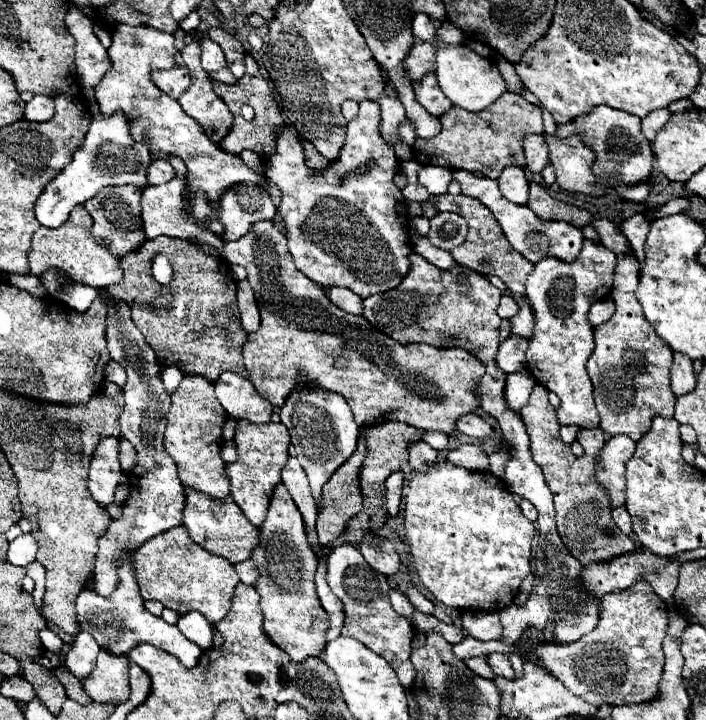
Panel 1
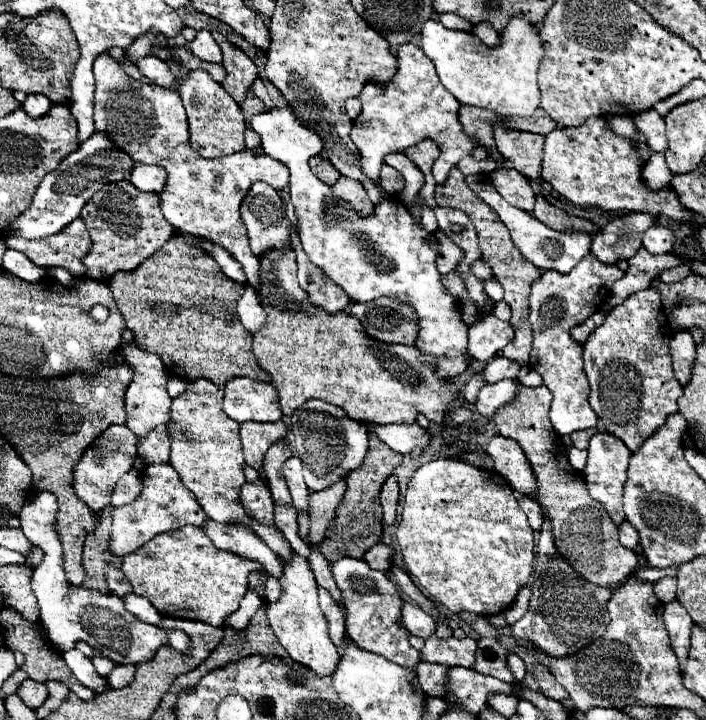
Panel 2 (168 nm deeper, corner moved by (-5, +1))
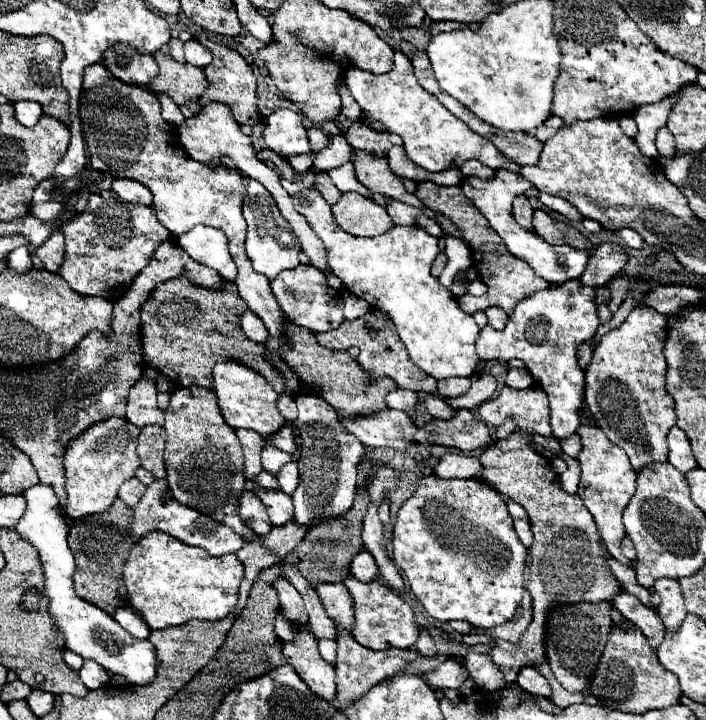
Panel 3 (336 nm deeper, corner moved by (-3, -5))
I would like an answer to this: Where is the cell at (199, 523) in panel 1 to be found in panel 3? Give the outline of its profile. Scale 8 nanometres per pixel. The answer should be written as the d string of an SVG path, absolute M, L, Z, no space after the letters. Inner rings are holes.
M281 576L273 582L273 586L279 592L279 602L281 602L281 610L283 610L285 618L291 622L307 622L301 594Z

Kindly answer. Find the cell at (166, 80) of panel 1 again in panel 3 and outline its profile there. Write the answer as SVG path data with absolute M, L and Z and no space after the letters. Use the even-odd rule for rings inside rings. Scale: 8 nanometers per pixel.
M113 46L103 60L107 70L127 84L147 86L159 74L153 56L137 54L137 50L131 50L131 46Z

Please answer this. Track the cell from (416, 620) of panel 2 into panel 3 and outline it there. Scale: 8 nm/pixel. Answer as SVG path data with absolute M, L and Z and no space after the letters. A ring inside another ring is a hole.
M419 626L419 640L417 640L415 646L417 646L417 652L423 654L423 656L435 656L435 654L437 654L435 642L433 642L429 630L423 628L423 626Z

